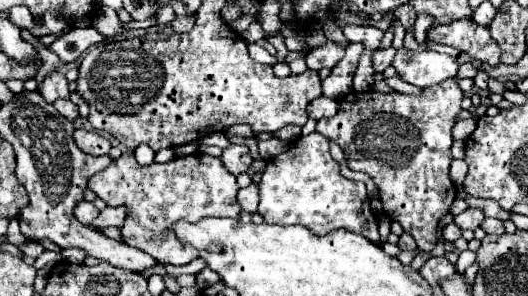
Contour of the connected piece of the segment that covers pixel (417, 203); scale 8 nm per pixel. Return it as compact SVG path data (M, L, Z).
M459 77L445 79L439 85L423 89L419 95L405 95L399 91L379 93L375 89L365 93L353 91L339 101L339 111L335 117L317 121L317 131L327 139L335 141L343 149L349 169L363 171L375 181L381 193L381 203L385 213L417 241L421 251L427 253L433 251L437 241L435 235L437 223L449 211L457 193L457 187L449 179L449 165L453 159L451 129L457 121L457 115L461 113L461 101L463 101L463 91L457 81Z

